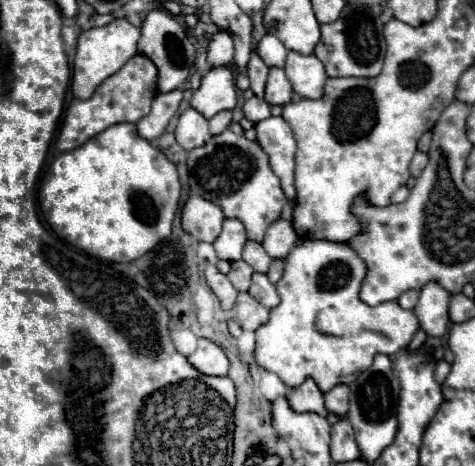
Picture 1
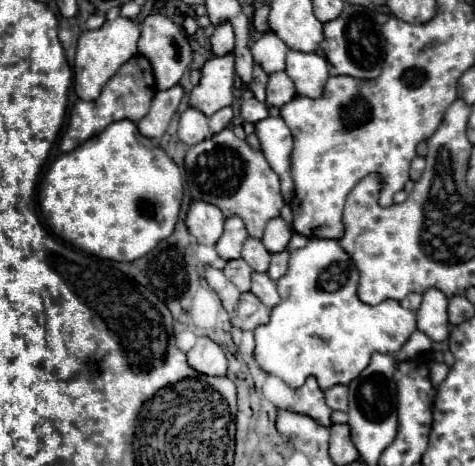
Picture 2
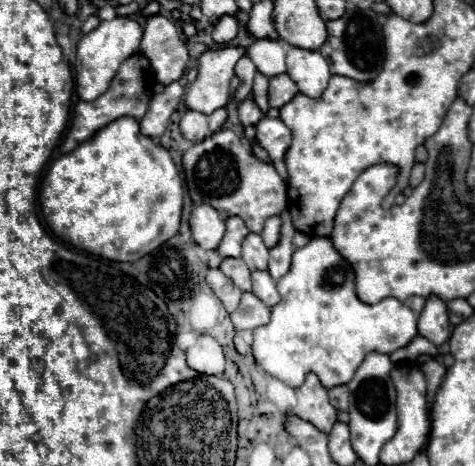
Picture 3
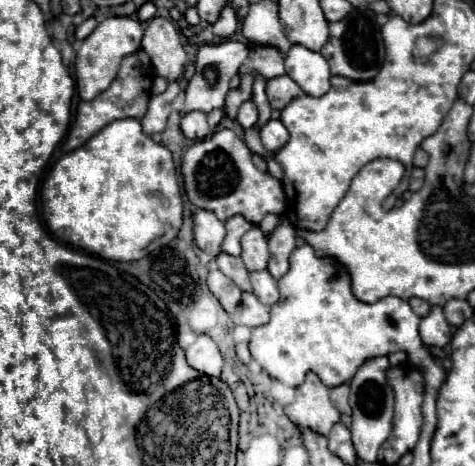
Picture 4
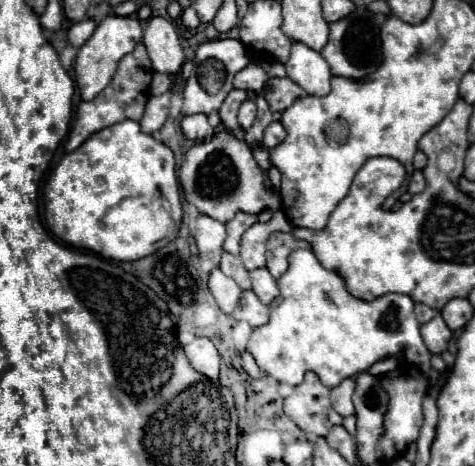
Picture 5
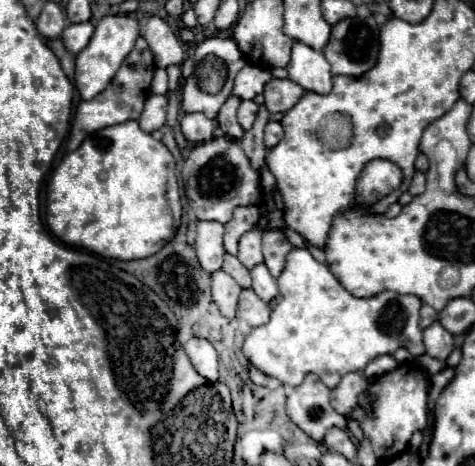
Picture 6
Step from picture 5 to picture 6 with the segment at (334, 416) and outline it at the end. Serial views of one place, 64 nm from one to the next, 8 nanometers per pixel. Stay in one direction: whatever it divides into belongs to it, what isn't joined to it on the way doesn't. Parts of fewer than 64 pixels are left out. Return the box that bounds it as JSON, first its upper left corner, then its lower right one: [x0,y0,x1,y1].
[286,374,346,442]

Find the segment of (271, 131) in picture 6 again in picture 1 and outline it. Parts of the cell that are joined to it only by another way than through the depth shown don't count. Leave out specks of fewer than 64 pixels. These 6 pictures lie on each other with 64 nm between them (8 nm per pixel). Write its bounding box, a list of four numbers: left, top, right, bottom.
[256,116,296,202]

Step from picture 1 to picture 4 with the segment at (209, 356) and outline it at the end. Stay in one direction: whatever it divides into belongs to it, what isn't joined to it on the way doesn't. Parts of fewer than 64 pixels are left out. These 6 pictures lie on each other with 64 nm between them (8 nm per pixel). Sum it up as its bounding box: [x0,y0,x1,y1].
[186,334,222,376]

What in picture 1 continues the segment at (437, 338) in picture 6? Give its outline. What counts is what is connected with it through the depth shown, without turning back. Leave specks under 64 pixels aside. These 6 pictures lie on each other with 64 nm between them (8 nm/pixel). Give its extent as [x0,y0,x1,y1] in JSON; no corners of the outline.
[414,282,450,338]

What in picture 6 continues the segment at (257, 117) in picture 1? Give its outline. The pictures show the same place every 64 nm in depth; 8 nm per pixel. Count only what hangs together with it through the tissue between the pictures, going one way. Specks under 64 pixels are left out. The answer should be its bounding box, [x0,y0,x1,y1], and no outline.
[238,100,258,130]

